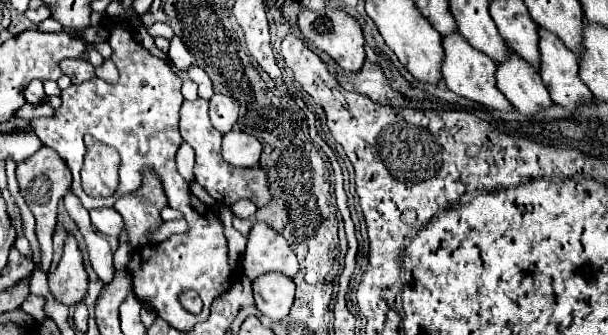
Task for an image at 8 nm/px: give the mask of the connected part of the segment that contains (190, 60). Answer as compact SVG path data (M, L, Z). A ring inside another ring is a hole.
M175 35L173 39L171 39L171 49L169 49L169 59L179 67L179 69L187 69L189 65L193 65L195 63L195 57L187 51L187 47L183 45L183 41Z

